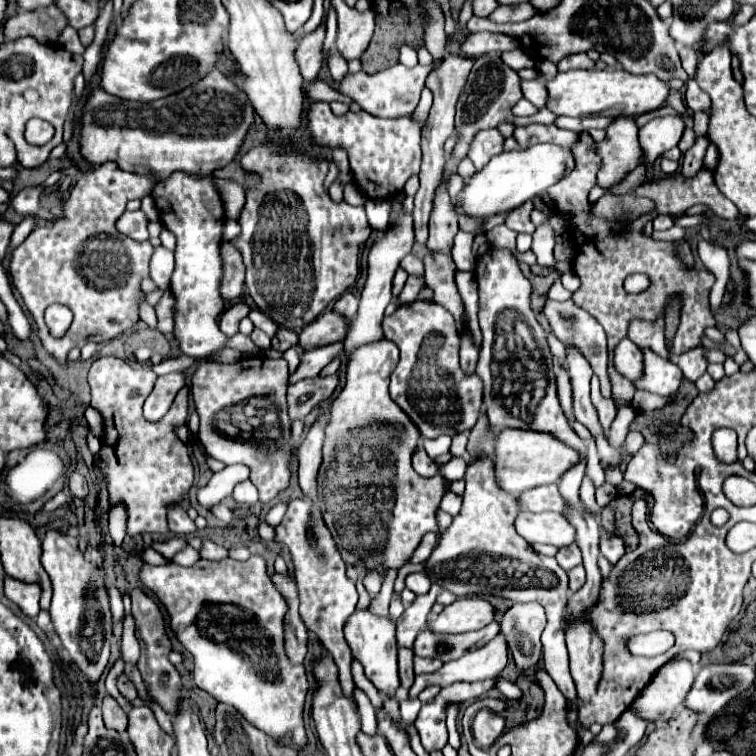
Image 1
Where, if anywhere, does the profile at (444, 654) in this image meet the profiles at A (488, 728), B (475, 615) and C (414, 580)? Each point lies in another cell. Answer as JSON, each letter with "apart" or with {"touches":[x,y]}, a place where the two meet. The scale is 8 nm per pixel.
{"A":"apart","B":{"touches":[463,632]},"C":"apart"}

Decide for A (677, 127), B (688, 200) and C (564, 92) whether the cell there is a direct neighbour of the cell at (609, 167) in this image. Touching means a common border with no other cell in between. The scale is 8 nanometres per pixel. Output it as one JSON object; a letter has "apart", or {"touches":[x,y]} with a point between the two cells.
{"A":{"touches":[642,149]},"B":{"touches":[651,183]},"C":{"touches":[625,116]}}

